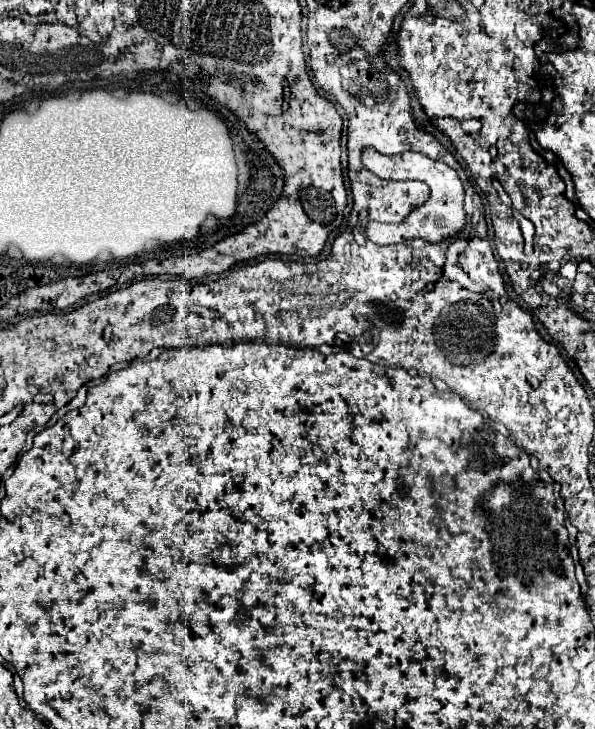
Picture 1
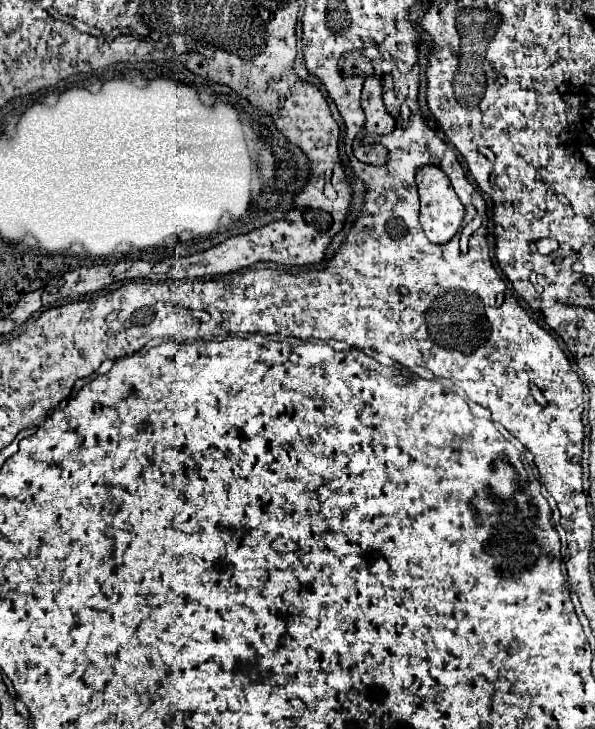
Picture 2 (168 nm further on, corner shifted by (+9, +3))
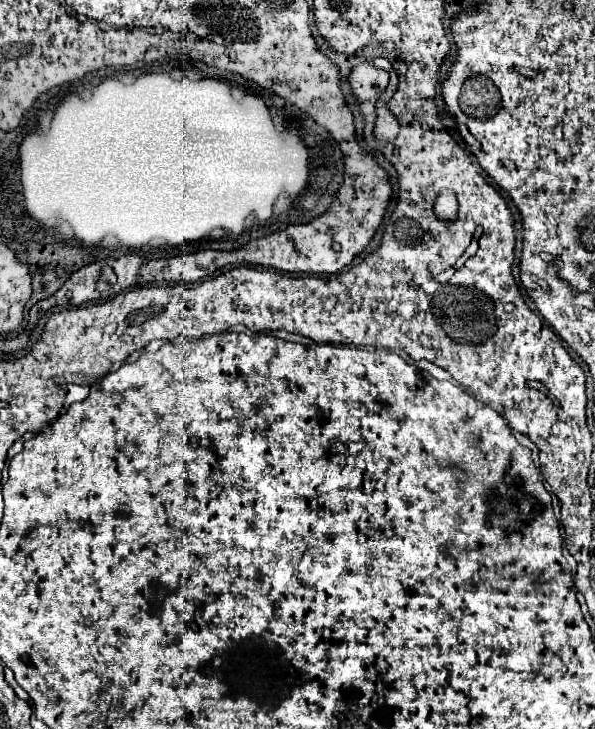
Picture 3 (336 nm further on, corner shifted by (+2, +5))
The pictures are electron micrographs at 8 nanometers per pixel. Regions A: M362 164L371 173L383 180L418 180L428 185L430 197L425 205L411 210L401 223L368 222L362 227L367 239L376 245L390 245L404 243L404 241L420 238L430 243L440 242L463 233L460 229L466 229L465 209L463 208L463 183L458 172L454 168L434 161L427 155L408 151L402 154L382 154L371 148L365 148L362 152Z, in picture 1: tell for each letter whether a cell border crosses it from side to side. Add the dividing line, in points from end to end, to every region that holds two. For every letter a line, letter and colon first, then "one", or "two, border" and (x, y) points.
A: one

